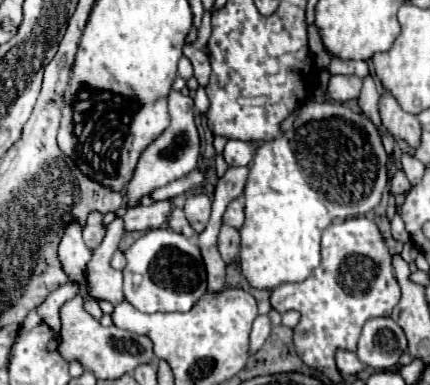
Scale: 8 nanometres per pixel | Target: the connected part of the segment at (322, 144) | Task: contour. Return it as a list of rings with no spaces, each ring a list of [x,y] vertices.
[[[311,99],[309,103],[305,103],[299,109],[299,115],[293,121],[293,127],[285,133],[281,133],[281,137],[275,137],[273,141],[267,141],[263,145],[257,147],[257,153],[253,157],[253,163],[249,165],[249,177],[247,177],[247,185],[245,185],[245,223],[241,227],[241,271],[247,277],[247,281],[257,287],[257,289],[273,289],[281,283],[289,283],[289,281],[303,281],[305,277],[309,277],[309,273],[321,263],[321,253],[319,253],[319,239],[323,229],[339,217],[357,217],[357,215],[365,215],[367,211],[375,209],[381,201],[383,191],[387,191],[389,185],[389,177],[387,177],[387,161],[389,155],[383,149],[381,143],[381,135],[379,129],[373,125],[373,121],[359,111],[353,111],[351,107],[343,105],[343,103],[335,103],[335,101],[327,101],[327,99]]]

